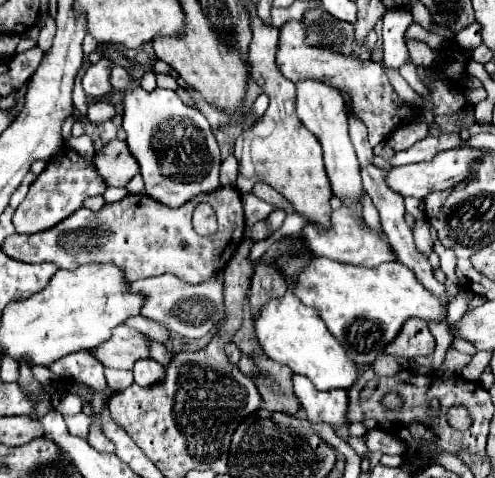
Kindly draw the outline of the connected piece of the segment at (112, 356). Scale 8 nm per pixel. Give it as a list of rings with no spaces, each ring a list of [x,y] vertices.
[[[123,324],[111,332],[111,338],[107,342],[93,348],[91,354],[105,368],[123,368],[123,370],[131,370],[133,362],[139,358],[149,358],[145,336]]]

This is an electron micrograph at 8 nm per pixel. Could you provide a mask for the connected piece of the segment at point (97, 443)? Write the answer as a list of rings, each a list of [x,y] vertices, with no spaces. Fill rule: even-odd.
[[[93,418],[93,426],[91,426],[87,441],[96,450],[105,450],[105,452],[115,452],[115,444],[101,432],[101,424],[99,420]]]

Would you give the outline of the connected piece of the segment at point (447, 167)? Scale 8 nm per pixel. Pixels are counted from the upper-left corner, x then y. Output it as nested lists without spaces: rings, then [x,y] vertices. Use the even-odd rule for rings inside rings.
[[[457,148],[457,150],[439,152],[429,162],[419,162],[419,164],[407,164],[407,166],[391,168],[387,172],[387,176],[385,176],[385,182],[387,182],[387,186],[391,190],[401,194],[403,198],[415,196],[415,198],[423,200],[433,190],[447,190],[447,188],[453,188],[455,184],[459,184],[461,180],[465,180],[467,174],[469,174],[469,166],[473,164],[473,160],[477,160],[477,156],[479,156],[479,150],[473,150],[473,148]]]

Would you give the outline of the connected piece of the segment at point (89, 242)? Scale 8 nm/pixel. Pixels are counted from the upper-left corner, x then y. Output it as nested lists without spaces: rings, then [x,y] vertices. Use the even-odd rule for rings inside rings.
[[[221,186],[213,194],[199,194],[191,202],[171,210],[161,202],[153,202],[145,194],[127,194],[123,200],[105,204],[99,212],[79,208],[71,218],[59,222],[55,230],[39,234],[13,234],[5,238],[1,250],[21,262],[51,262],[65,270],[75,270],[83,264],[115,264],[123,270],[125,280],[131,284],[141,278],[159,274],[175,274],[185,282],[199,284],[213,278],[235,254],[245,232],[243,198],[235,186]],[[199,202],[209,202],[215,208],[219,230],[213,236],[199,236],[191,226],[191,214]]]

